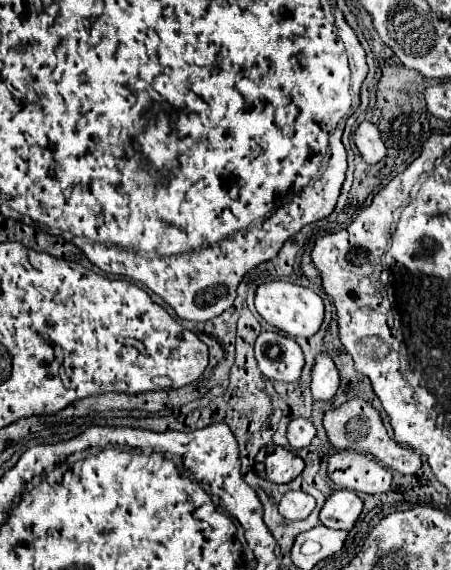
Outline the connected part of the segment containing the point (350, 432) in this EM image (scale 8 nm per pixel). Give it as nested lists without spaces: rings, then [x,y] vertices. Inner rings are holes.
[[[348,399],[340,407],[326,411],[324,413],[324,429],[326,429],[326,435],[328,435],[330,443],[338,451],[354,449],[354,451],[360,451],[360,453],[370,453],[372,457],[376,457],[378,463],[382,463],[384,467],[388,467],[392,471],[412,475],[422,465],[420,455],[416,451],[412,451],[408,447],[402,447],[394,439],[388,437],[386,427],[382,425],[380,413],[370,403],[366,403],[364,399]]]

